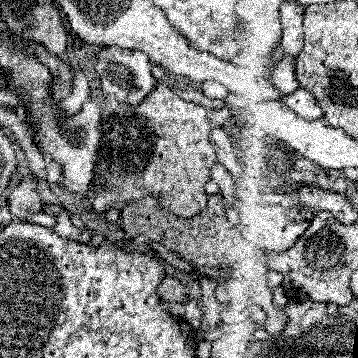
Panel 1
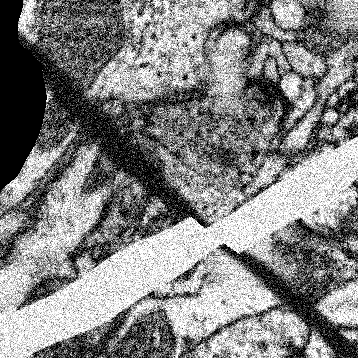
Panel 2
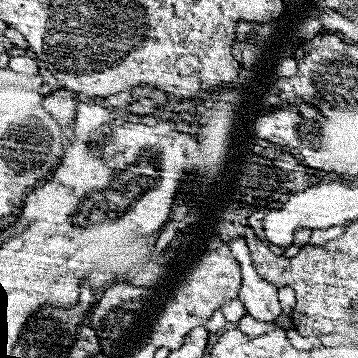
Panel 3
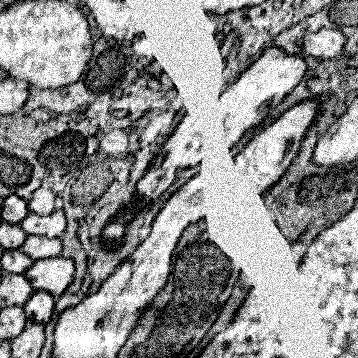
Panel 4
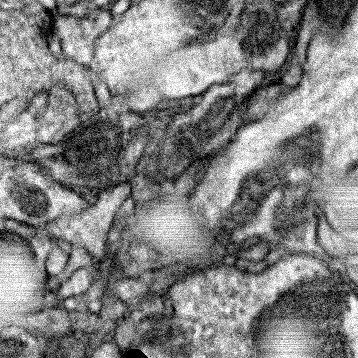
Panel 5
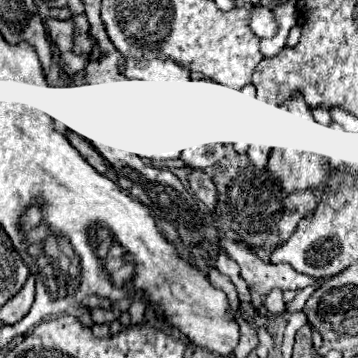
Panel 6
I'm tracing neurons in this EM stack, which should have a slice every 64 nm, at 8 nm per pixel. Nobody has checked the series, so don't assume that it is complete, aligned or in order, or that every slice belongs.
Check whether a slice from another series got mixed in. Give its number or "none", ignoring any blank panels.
4

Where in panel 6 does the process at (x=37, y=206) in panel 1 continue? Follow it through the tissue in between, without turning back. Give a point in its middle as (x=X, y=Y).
(x=12, y=313)

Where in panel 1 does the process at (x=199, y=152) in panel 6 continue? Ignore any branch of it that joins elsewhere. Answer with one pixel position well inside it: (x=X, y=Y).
(x=212, y=90)

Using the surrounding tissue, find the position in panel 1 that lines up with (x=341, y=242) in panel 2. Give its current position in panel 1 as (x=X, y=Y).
(x=291, y=191)

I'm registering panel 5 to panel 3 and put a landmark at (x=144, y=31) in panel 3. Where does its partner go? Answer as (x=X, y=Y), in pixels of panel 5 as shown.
(x=260, y=326)

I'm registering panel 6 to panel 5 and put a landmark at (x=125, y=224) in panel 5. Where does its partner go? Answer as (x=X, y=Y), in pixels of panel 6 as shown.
(x=227, y=275)

